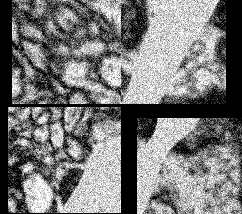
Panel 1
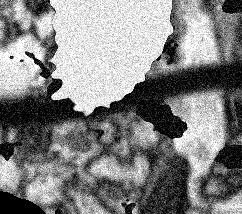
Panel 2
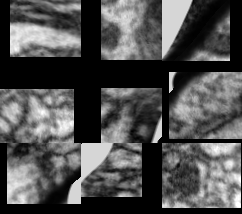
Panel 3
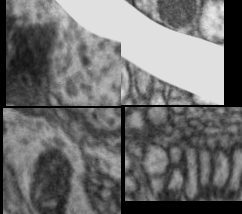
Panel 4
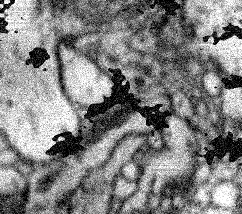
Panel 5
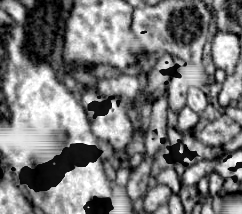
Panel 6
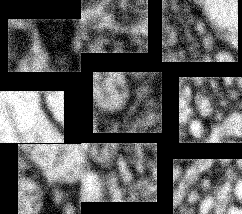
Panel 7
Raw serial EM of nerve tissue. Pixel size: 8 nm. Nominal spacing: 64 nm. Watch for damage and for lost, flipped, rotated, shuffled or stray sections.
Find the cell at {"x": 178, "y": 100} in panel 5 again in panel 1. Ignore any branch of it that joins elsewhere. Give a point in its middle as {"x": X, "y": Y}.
{"x": 41, "y": 134}

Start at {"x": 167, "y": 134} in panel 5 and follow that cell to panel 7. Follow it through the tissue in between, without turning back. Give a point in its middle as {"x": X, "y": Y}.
{"x": 197, "y": 129}

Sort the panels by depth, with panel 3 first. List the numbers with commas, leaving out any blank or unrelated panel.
3, 4, 1, 6, 2, 7, 5

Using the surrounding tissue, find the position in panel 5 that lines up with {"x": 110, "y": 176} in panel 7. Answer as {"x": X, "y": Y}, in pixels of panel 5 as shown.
{"x": 106, "y": 187}

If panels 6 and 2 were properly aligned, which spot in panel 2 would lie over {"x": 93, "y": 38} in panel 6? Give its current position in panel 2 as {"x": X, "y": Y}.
{"x": 126, "y": 152}

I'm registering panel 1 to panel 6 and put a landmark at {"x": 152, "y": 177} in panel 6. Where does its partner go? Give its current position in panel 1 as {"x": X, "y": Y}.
{"x": 60, "y": 47}

